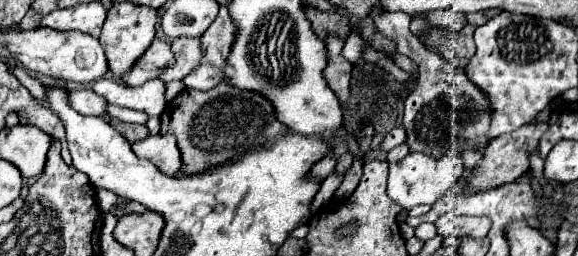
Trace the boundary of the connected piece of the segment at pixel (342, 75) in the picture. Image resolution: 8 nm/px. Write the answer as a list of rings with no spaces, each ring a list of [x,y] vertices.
[[[331,35],[327,47],[329,47],[327,51],[329,51],[329,55],[331,55],[331,61],[329,61],[329,65],[325,67],[323,77],[327,79],[331,91],[337,95],[337,99],[341,101],[341,105],[347,107],[349,97],[351,97],[351,93],[349,93],[349,79],[351,79],[351,69],[353,69],[353,65],[351,65],[349,61],[345,61],[343,57],[339,57],[339,53],[341,53],[341,49],[343,49],[343,41],[339,41],[339,39],[335,39],[335,37]]]

